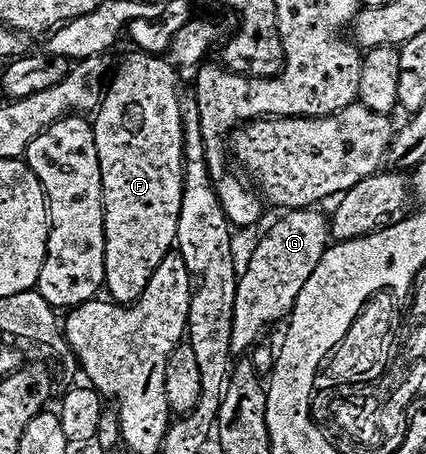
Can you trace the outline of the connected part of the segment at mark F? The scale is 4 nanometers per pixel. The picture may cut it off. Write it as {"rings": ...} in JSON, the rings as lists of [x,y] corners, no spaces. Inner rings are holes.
{"rings":[[[133,51],[130,57],[122,59],[118,69],[116,66],[115,72],[108,82],[105,96],[101,99],[101,106],[95,110],[95,116],[91,121],[95,135],[95,151],[99,155],[101,202],[105,204],[105,284],[103,289],[119,305],[132,305],[134,301],[139,299],[139,295],[143,295],[143,291],[147,287],[147,279],[151,279],[155,267],[159,267],[162,259],[174,248],[177,239],[179,199],[183,191],[183,167],[181,166],[183,127],[181,126],[181,93],[179,88],[177,89],[177,74],[179,74],[178,70],[164,56]]]}

